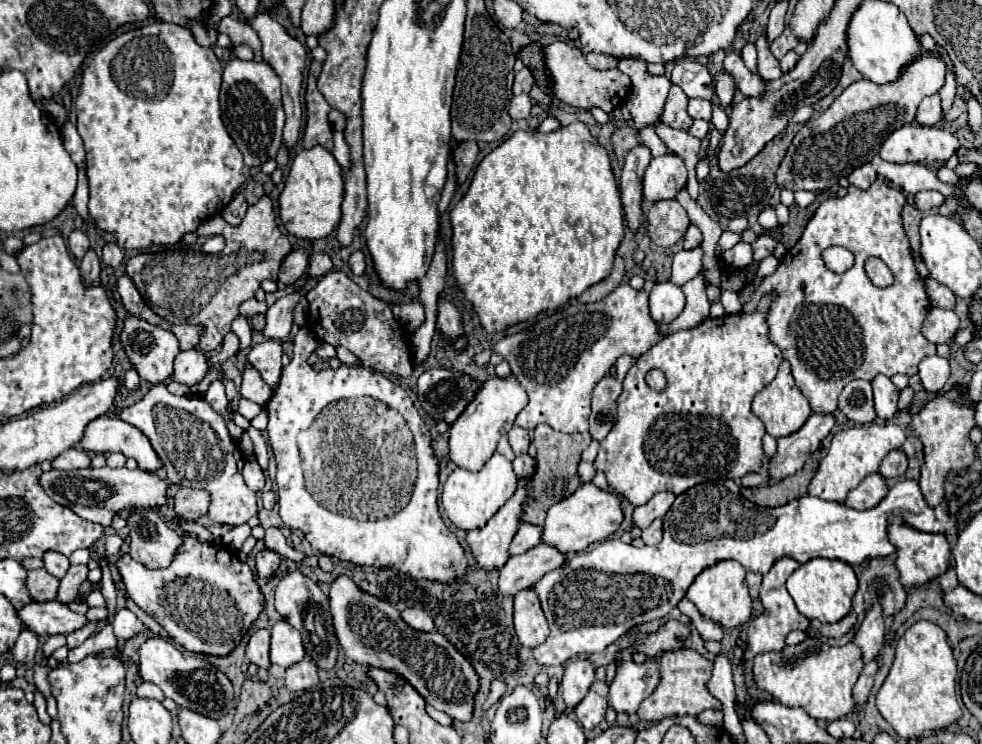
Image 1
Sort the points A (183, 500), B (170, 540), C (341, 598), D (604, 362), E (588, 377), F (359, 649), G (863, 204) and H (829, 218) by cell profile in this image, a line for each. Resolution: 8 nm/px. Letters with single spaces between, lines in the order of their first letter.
A
B
C F
D E
G H

